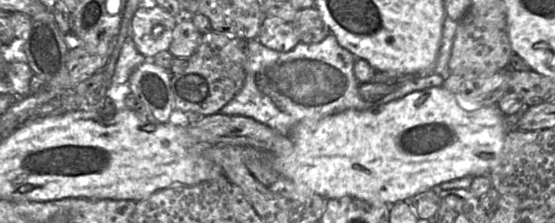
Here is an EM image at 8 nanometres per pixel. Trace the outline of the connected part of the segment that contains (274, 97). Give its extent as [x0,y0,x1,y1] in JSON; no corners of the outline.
[219,16,459,136]

